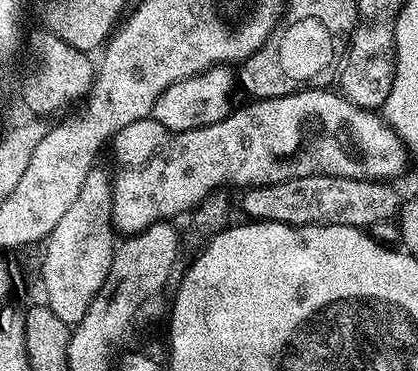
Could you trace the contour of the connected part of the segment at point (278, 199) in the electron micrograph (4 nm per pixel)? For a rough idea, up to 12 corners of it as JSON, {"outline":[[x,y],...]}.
{"outline":[[300,176],[245,191],[250,220],[369,228],[399,213],[393,185]]}

